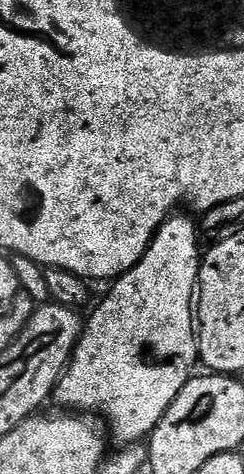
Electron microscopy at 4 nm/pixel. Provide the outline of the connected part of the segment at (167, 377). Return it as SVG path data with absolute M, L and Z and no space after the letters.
M175 213L162 224L154 239L148 245L144 257L131 271L118 276L113 280L110 292L102 299L102 304L91 313L90 319L85 320L82 335L78 339L78 344L74 346L74 352L70 354L70 361L66 365L66 370L62 373L62 378L58 380L57 387L54 388L52 396L53 402L58 402L59 408L70 413L90 413L86 411L99 411L106 418L106 423L110 426L110 435L118 442L118 445L138 445L150 436L156 429L156 425L164 417L164 413L176 401L180 389L195 374L194 363L199 362L198 358L198 337L196 334L196 292L198 290L198 269L200 266L200 250L198 251L198 231L194 228L194 223L183 213Z

